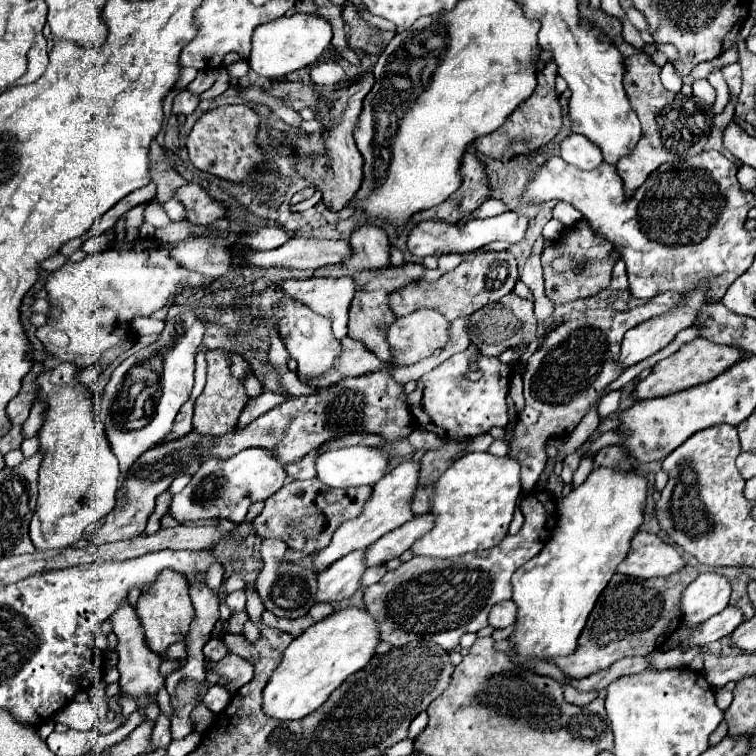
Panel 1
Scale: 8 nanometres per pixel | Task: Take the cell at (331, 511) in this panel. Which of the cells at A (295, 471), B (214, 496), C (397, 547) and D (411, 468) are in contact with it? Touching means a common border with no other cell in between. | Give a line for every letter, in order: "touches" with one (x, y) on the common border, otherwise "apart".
A: touches (304, 479)
B: touches (274, 492)
C: apart
D: touches (344, 522)

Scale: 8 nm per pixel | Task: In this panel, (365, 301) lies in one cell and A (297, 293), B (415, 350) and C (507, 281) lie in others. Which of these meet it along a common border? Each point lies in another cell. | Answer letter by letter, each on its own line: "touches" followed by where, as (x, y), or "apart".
A: touches (349, 309)
B: touches (388, 345)
C: touches (394, 291)

